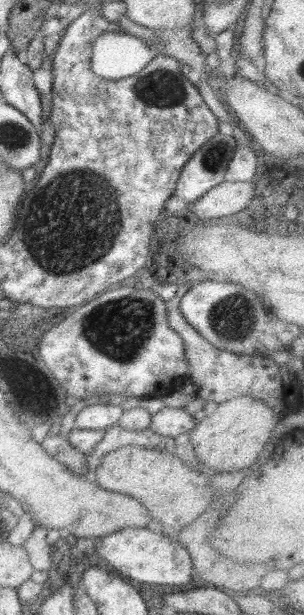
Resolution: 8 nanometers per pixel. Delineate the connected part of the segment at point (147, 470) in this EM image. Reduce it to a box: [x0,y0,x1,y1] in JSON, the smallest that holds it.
[92,446,212,529]

